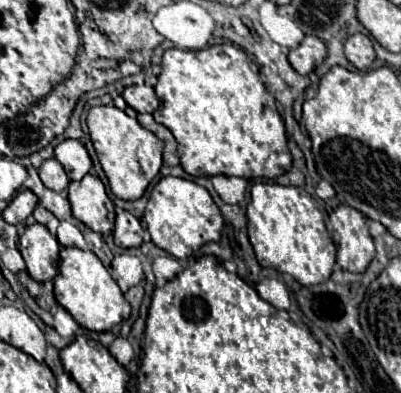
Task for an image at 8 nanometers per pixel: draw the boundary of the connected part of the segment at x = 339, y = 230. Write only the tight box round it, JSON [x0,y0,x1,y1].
[331,204,375,272]

